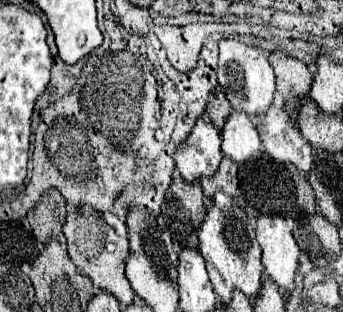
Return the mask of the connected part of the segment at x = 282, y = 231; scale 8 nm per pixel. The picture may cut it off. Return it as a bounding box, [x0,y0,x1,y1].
[257,215,299,295]

